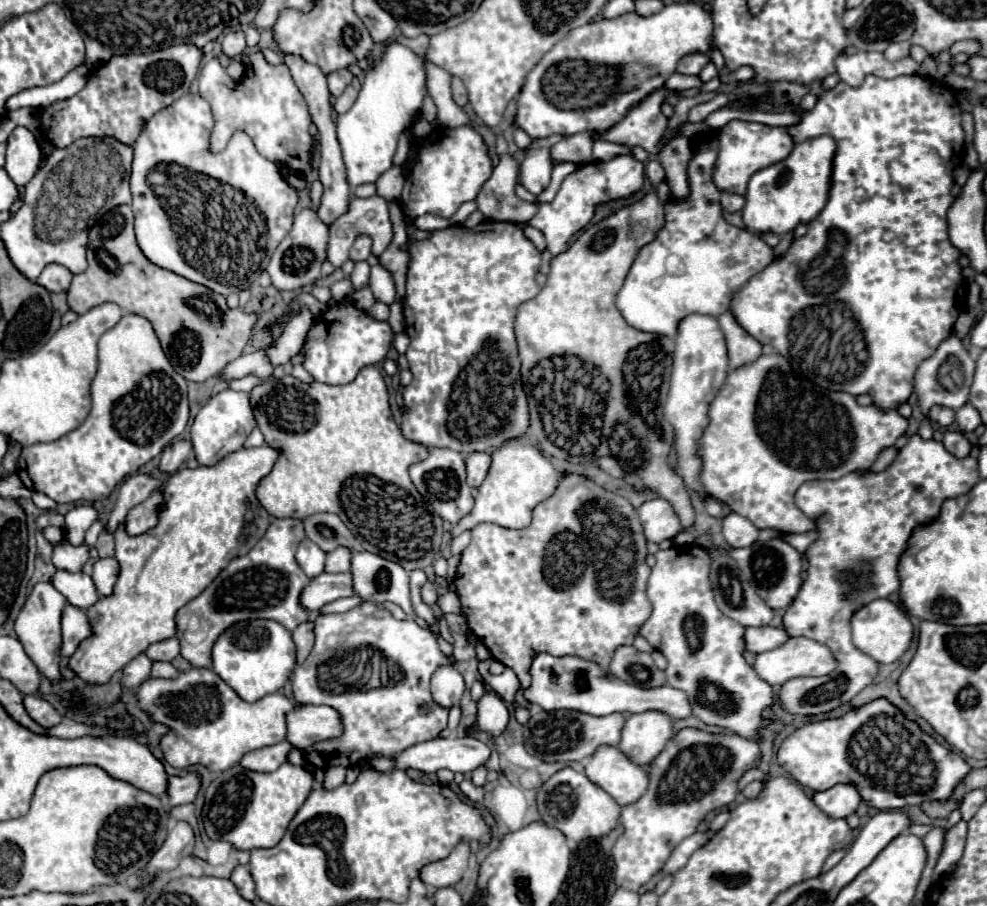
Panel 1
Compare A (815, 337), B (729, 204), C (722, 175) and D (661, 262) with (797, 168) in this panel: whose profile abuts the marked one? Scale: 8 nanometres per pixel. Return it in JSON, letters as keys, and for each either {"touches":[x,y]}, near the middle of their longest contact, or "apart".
{"A":{"touches":[830,180]},"B":{"touches":[744,203]},"C":{"touches":[767,166]},"D":{"touches":[752,232]}}

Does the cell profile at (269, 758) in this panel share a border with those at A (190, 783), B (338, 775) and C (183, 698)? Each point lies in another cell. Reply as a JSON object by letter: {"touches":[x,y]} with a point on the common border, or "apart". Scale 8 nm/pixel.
{"A":"apart","B":"apart","C":{"touches":[259,748]}}

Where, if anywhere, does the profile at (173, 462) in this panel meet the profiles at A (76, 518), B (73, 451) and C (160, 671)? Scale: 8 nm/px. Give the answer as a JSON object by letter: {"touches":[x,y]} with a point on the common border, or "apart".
{"A":"apart","B":{"touches":[166,445]},"C":"apart"}

